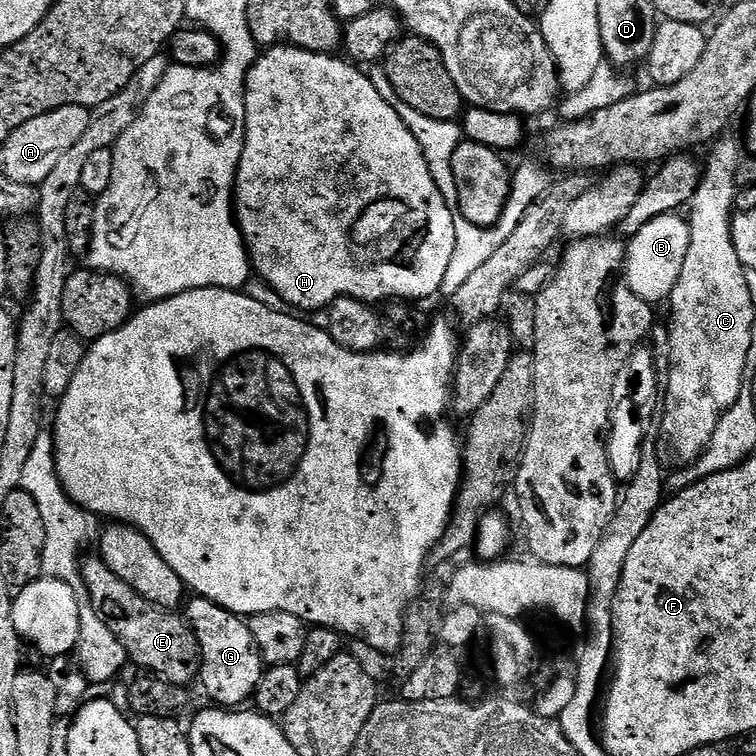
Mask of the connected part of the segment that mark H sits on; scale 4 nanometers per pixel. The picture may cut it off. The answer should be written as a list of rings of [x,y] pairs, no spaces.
[[[272,46],[257,55],[252,69],[244,79],[244,149],[238,158],[240,165],[236,168],[236,182],[234,178],[236,225],[248,247],[248,259],[252,261],[253,273],[257,277],[260,275],[289,304],[289,309],[301,313],[327,309],[340,296],[349,296],[361,300],[363,304],[376,306],[381,302],[395,300],[417,302],[416,300],[424,300],[427,296],[437,295],[442,286],[442,278],[446,278],[446,270],[450,267],[450,258],[454,258],[456,245],[454,218],[457,213],[453,205],[442,198],[442,190],[438,190],[438,182],[434,182],[434,174],[430,174],[430,166],[418,138],[409,130],[406,122],[402,122],[391,99],[387,95],[384,97],[376,89],[375,82],[364,73],[367,71],[361,70],[347,59],[339,60],[338,57],[336,54],[307,52],[291,46]]]

